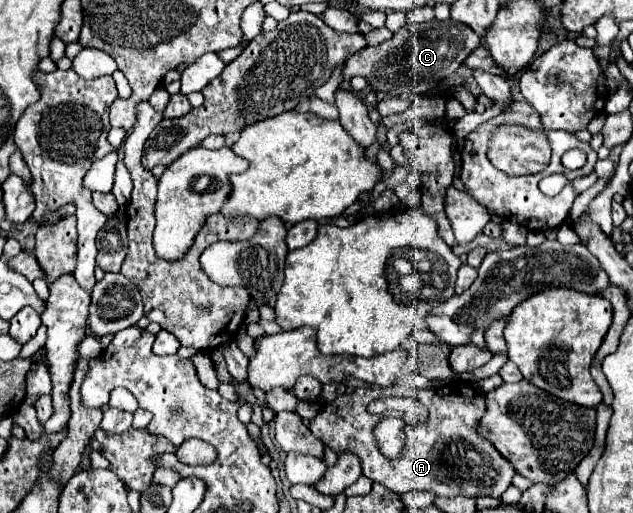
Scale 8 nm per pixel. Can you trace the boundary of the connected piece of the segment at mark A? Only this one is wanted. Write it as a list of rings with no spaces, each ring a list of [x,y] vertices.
[[[453,381],[437,389],[423,389],[421,403],[429,409],[429,417],[417,431],[405,425],[405,451],[397,461],[389,461],[379,451],[373,427],[379,423],[381,416],[367,411],[367,405],[381,397],[400,396],[396,386],[361,387],[349,395],[337,397],[331,405],[323,405],[321,413],[311,421],[311,431],[319,435],[335,453],[353,453],[361,459],[363,475],[371,481],[387,485],[395,493],[409,491],[429,491],[437,497],[501,497],[503,491],[511,485],[515,469],[491,441],[479,435],[479,421],[487,411],[485,395],[473,389],[465,381]]]

